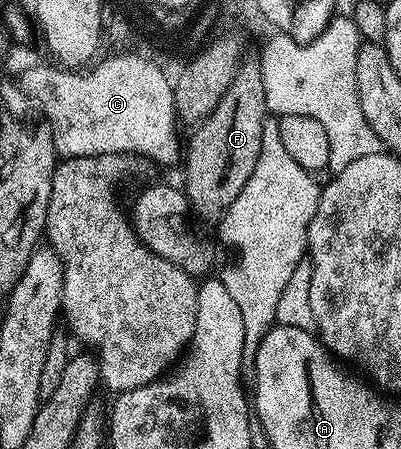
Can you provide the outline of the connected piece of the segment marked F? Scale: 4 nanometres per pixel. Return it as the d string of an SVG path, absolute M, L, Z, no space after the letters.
M241 62L234 81L226 89L222 101L195 128L192 140L187 140L186 156L182 161L184 183L182 190L195 214L204 219L219 221L224 210L242 193L242 185L250 181L254 165L262 153L262 133L270 112L266 105L266 89L259 62Z

